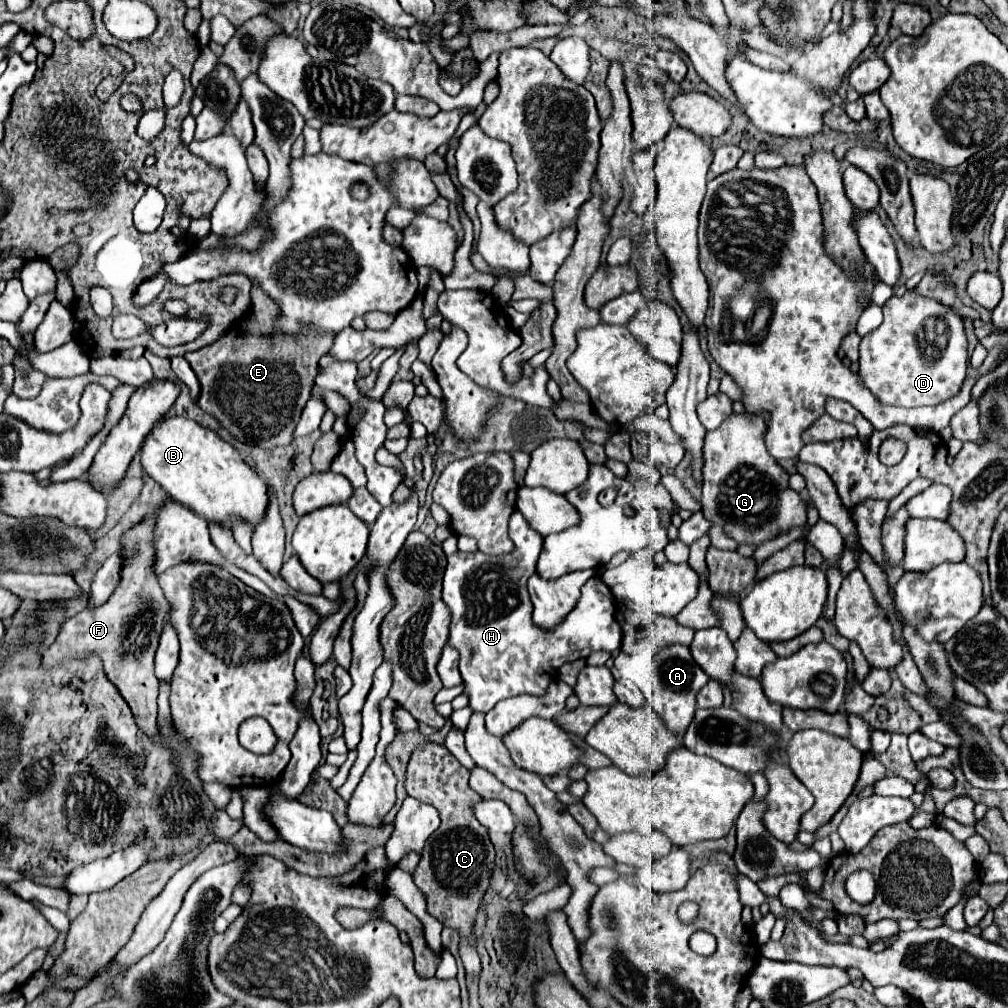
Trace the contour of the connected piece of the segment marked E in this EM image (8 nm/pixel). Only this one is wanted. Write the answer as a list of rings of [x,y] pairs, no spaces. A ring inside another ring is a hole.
[[[253,284],[249,320],[245,316],[215,344],[185,354],[185,360],[201,382],[199,408],[219,420],[237,442],[265,450],[287,446],[293,440],[293,428],[303,406],[311,398],[309,392],[311,382],[317,376],[317,362],[333,344],[333,336],[309,336],[309,340],[277,336],[275,340],[269,340],[263,334],[271,330],[275,314],[277,306],[273,300]]]

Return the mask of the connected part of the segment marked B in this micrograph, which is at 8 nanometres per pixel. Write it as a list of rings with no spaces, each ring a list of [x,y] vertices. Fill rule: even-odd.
[[[167,418],[155,424],[141,448],[145,472],[183,506],[191,508],[207,522],[219,524],[233,532],[233,522],[241,520],[253,530],[265,520],[269,506],[267,482],[243,460],[243,456],[209,428],[189,418]]]

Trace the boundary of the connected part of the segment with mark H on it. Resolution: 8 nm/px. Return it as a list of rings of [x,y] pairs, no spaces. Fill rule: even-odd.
[[[515,510],[509,520],[509,536],[515,542],[513,554],[505,556],[483,556],[477,552],[455,552],[447,556],[447,568],[443,576],[441,600],[451,610],[451,632],[447,644],[459,652],[459,672],[463,678],[463,692],[469,696],[469,706],[473,712],[489,712],[497,700],[517,696],[517,694],[543,694],[547,684],[555,678],[557,668],[565,662],[589,656],[595,650],[613,652],[621,644],[621,626],[615,620],[615,602],[609,586],[601,576],[589,578],[581,588],[581,598],[575,608],[567,614],[561,624],[551,630],[537,628],[531,620],[531,604],[527,594],[527,578],[535,572],[537,556],[543,546],[543,538],[533,530],[533,540],[529,536],[529,524]]]

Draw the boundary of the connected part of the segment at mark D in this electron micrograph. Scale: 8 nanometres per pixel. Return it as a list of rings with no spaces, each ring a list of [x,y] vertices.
[[[907,290],[905,296],[889,298],[883,304],[883,324],[863,336],[859,346],[859,380],[873,392],[881,404],[917,408],[917,406],[935,406],[943,400],[949,400],[961,392],[965,370],[967,370],[967,338],[963,332],[963,318],[957,316],[949,306],[937,304],[929,298],[917,296],[913,290]]]

